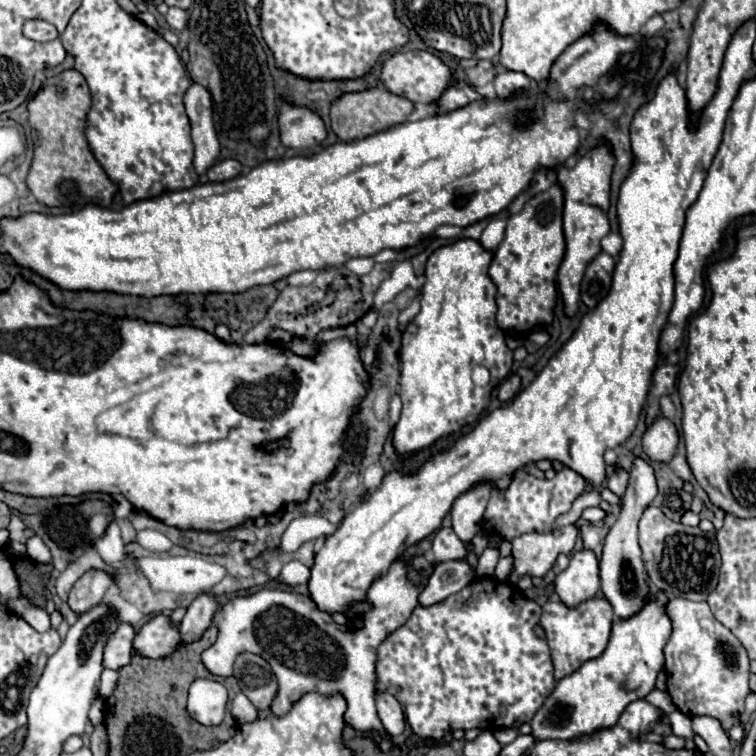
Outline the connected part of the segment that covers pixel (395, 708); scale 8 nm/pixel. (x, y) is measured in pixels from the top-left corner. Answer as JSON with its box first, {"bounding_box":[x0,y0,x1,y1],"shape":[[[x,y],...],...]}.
{"bounding_box":[376,692,406,736],"shape":[[[378,692],[376,706],[378,706],[378,716],[380,716],[384,728],[392,736],[402,734],[404,728],[406,728],[406,716],[404,716],[404,710],[402,710],[400,702],[388,692]]]}

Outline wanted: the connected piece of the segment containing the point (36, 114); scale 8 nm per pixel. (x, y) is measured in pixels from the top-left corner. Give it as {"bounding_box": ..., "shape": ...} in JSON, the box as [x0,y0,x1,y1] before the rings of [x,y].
{"bounding_box":[26,70,116,212],"shape":[[[64,70],[48,78],[40,92],[28,104],[32,134],[38,136],[26,184],[30,192],[36,196],[36,200],[46,206],[66,206],[68,210],[76,212],[88,204],[112,204],[116,184],[108,178],[108,174],[94,158],[84,134],[90,106],[90,90],[84,76],[78,70]]]}

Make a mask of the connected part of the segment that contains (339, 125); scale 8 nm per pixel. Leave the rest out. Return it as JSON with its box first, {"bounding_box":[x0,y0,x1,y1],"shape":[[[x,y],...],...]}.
{"bounding_box":[330,88,414,142],"shape":[[[370,88],[364,92],[352,92],[344,94],[340,100],[336,100],[330,108],[330,118],[332,118],[332,130],[334,134],[348,142],[348,140],[358,140],[382,130],[388,130],[396,124],[406,122],[406,118],[414,112],[414,104],[408,98],[396,96],[388,92],[386,88]]]}

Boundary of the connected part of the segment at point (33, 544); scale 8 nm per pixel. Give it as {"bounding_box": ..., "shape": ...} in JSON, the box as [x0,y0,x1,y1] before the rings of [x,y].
{"bounding_box":[26,536,52,564],"shape":[[[38,536],[30,538],[28,544],[26,544],[26,548],[28,548],[28,556],[34,558],[36,562],[42,562],[42,564],[50,564],[52,562],[52,556],[50,556],[48,546]]]}

